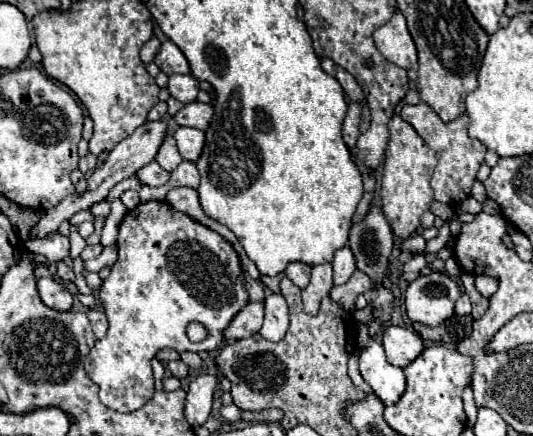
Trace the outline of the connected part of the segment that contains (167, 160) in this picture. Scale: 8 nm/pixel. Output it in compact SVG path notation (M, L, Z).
M165 135L163 143L161 143L159 151L157 151L155 161L157 161L165 171L173 171L173 169L183 161L183 157L181 157L181 155L179 155L179 151L177 151L175 139L173 139L171 135Z

